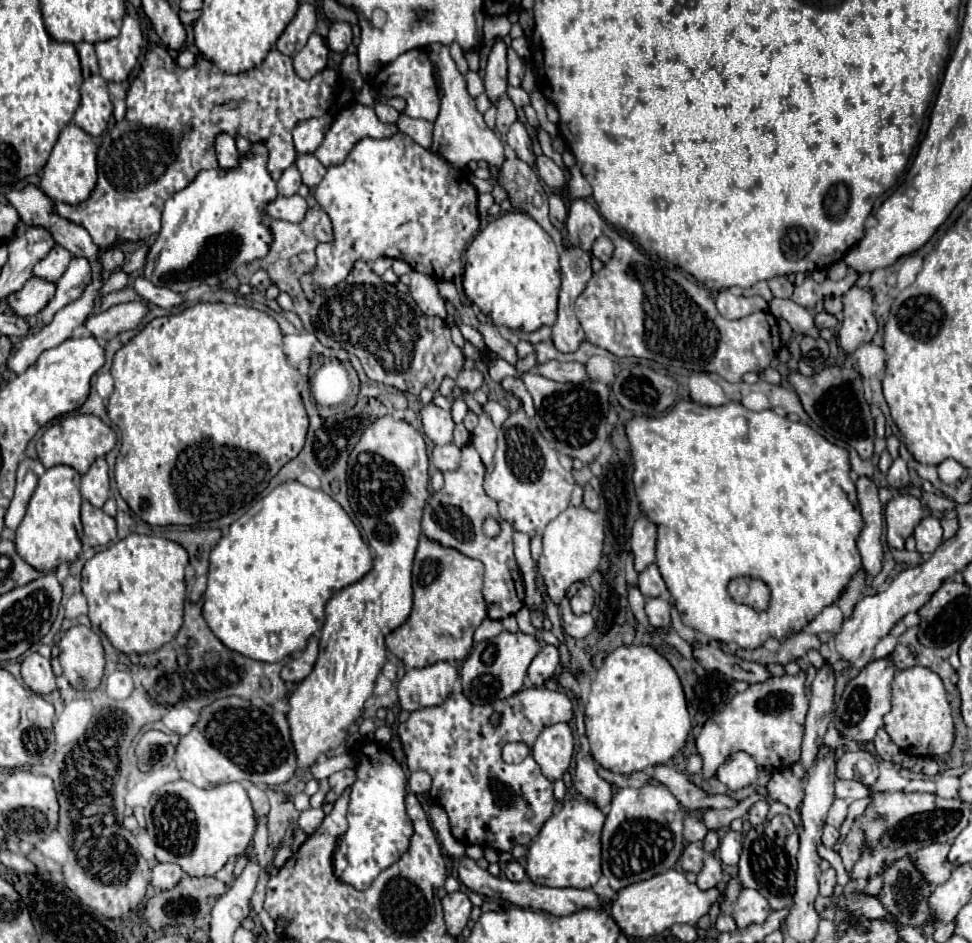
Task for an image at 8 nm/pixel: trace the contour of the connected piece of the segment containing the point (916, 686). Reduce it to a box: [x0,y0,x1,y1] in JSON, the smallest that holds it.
[884,666,954,756]

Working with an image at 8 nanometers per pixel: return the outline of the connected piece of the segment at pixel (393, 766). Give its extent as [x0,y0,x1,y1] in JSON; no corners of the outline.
[332,742,412,890]

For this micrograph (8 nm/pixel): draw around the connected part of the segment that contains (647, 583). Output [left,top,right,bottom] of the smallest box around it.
[638,564,666,598]

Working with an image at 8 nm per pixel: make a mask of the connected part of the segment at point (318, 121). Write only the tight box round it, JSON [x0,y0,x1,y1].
[294,114,334,156]

